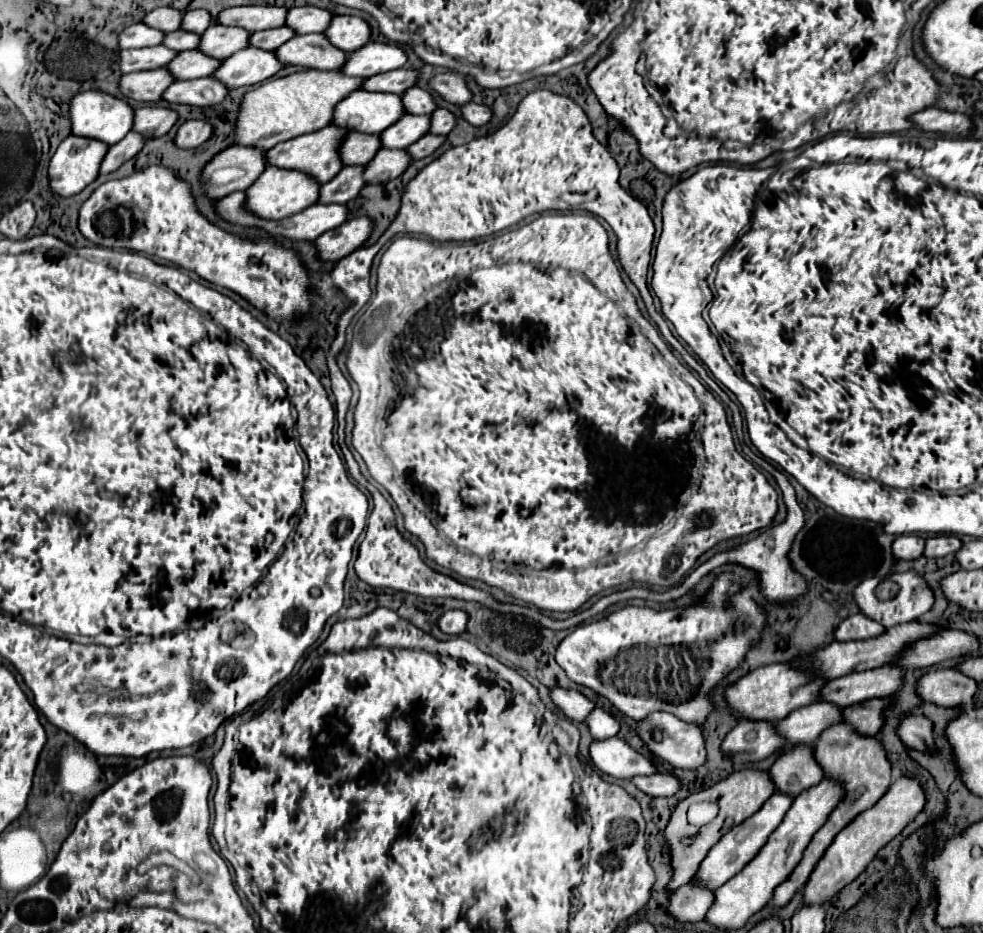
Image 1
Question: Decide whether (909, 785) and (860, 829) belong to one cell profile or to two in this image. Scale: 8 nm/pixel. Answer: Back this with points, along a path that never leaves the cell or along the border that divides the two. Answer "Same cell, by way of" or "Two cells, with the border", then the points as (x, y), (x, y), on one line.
Same cell, by way of (887, 806)

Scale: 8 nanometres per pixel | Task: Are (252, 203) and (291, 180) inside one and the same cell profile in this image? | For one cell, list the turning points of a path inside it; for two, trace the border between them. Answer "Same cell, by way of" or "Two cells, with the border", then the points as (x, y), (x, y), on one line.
Same cell, by way of (272, 191)

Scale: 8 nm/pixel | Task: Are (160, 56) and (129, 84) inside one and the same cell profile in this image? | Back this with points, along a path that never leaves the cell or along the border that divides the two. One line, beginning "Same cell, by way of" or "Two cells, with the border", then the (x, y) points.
Two cells, with the border (123, 74), (138, 71), (149, 71), (152, 69), (159, 69), (160, 67), (166, 66)

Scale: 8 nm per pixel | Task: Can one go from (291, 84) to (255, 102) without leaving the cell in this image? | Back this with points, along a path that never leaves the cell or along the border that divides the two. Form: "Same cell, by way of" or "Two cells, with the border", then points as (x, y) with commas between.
Same cell, by way of (273, 100)

